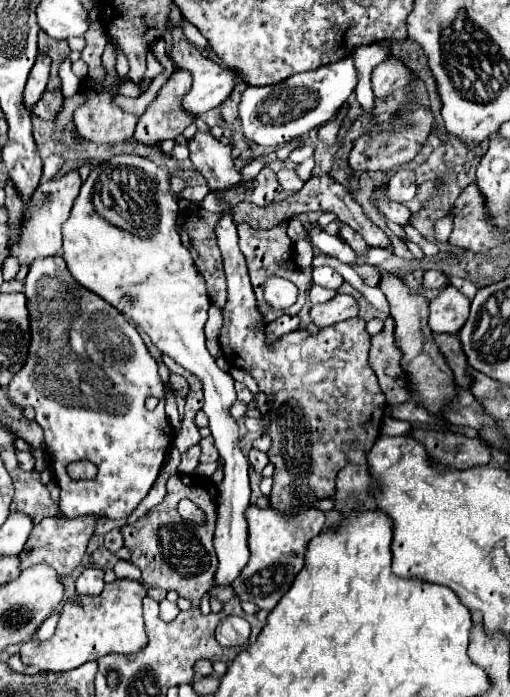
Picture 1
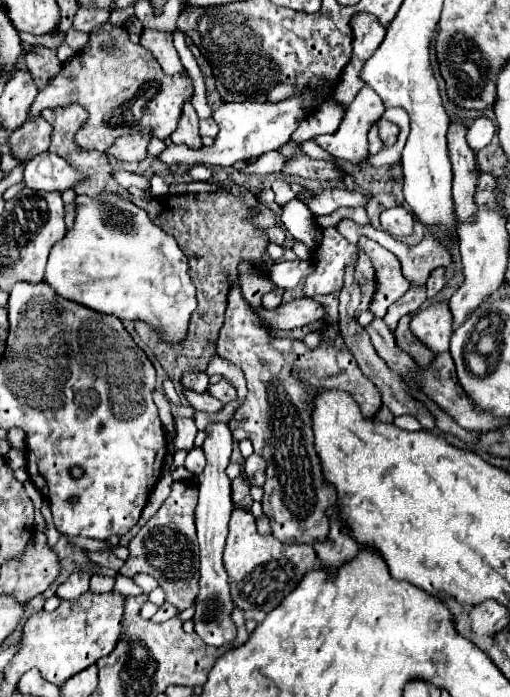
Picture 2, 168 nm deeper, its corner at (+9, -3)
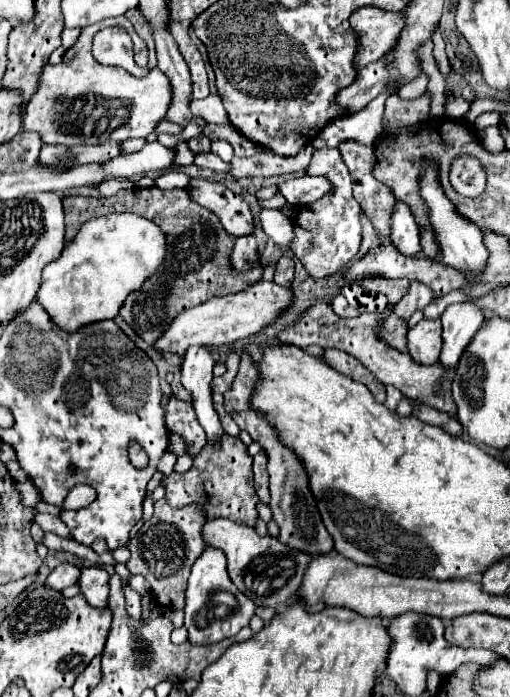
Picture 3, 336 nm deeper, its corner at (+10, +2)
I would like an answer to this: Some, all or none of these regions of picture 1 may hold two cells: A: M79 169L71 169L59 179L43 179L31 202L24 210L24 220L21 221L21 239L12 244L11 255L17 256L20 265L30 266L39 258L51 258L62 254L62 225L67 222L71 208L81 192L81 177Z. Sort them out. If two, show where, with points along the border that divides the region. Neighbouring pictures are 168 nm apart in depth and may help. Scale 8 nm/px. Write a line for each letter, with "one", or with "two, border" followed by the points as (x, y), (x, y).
A: one

